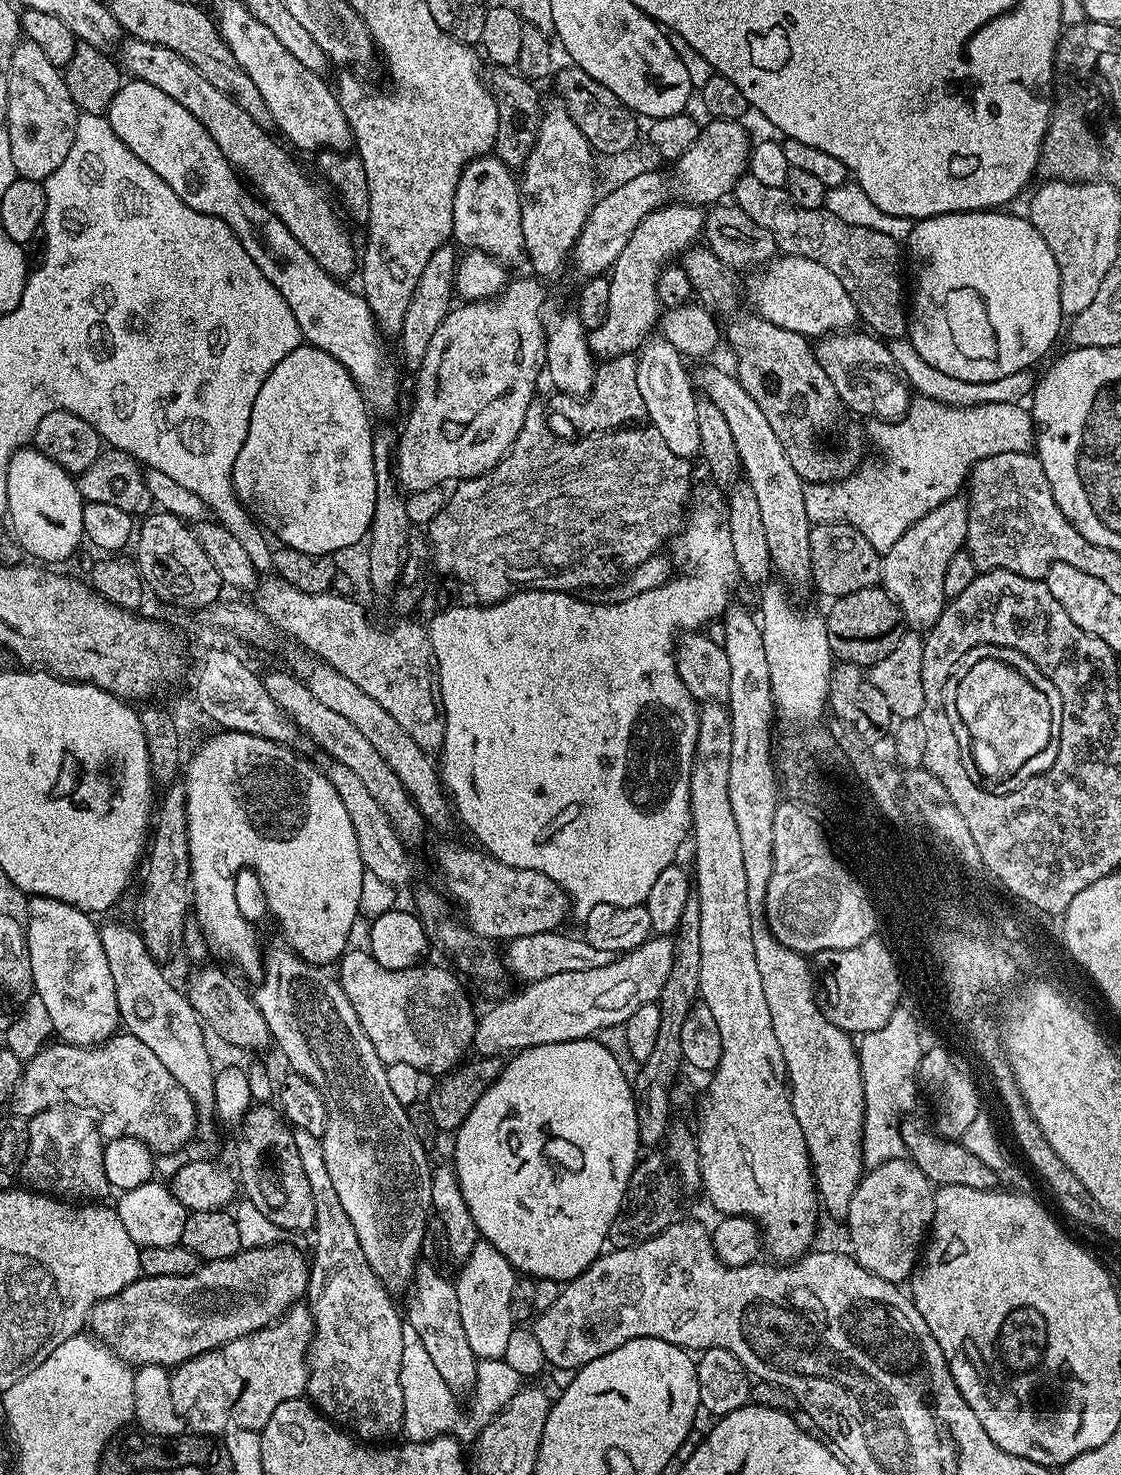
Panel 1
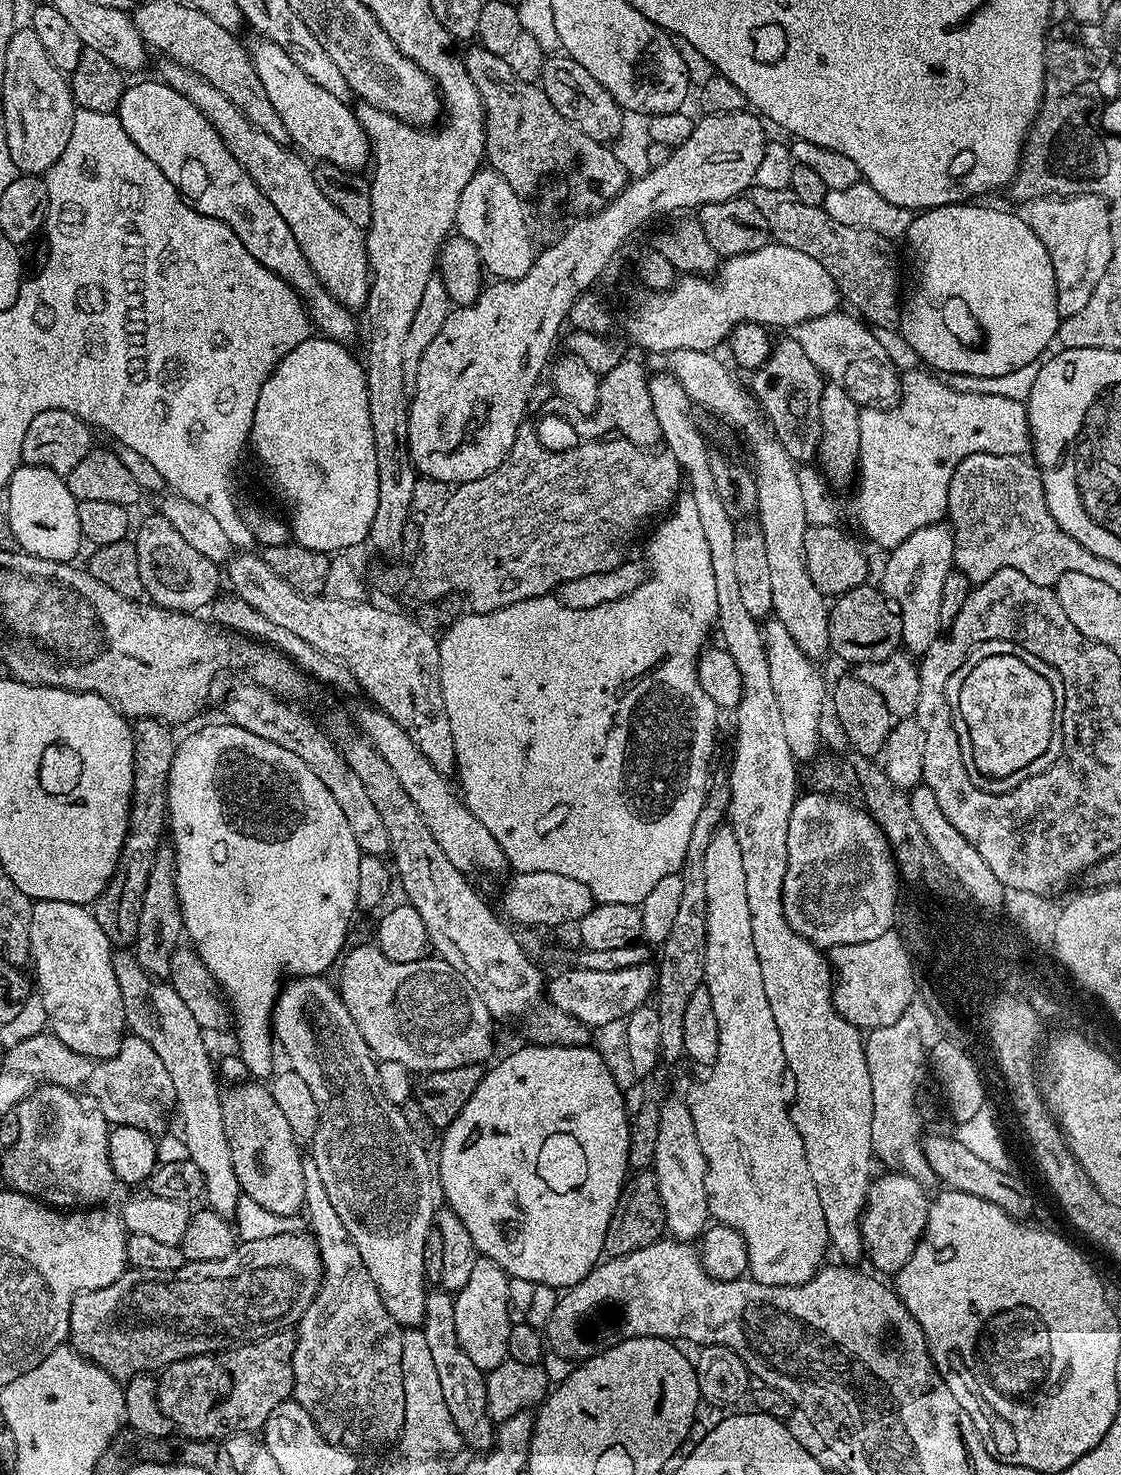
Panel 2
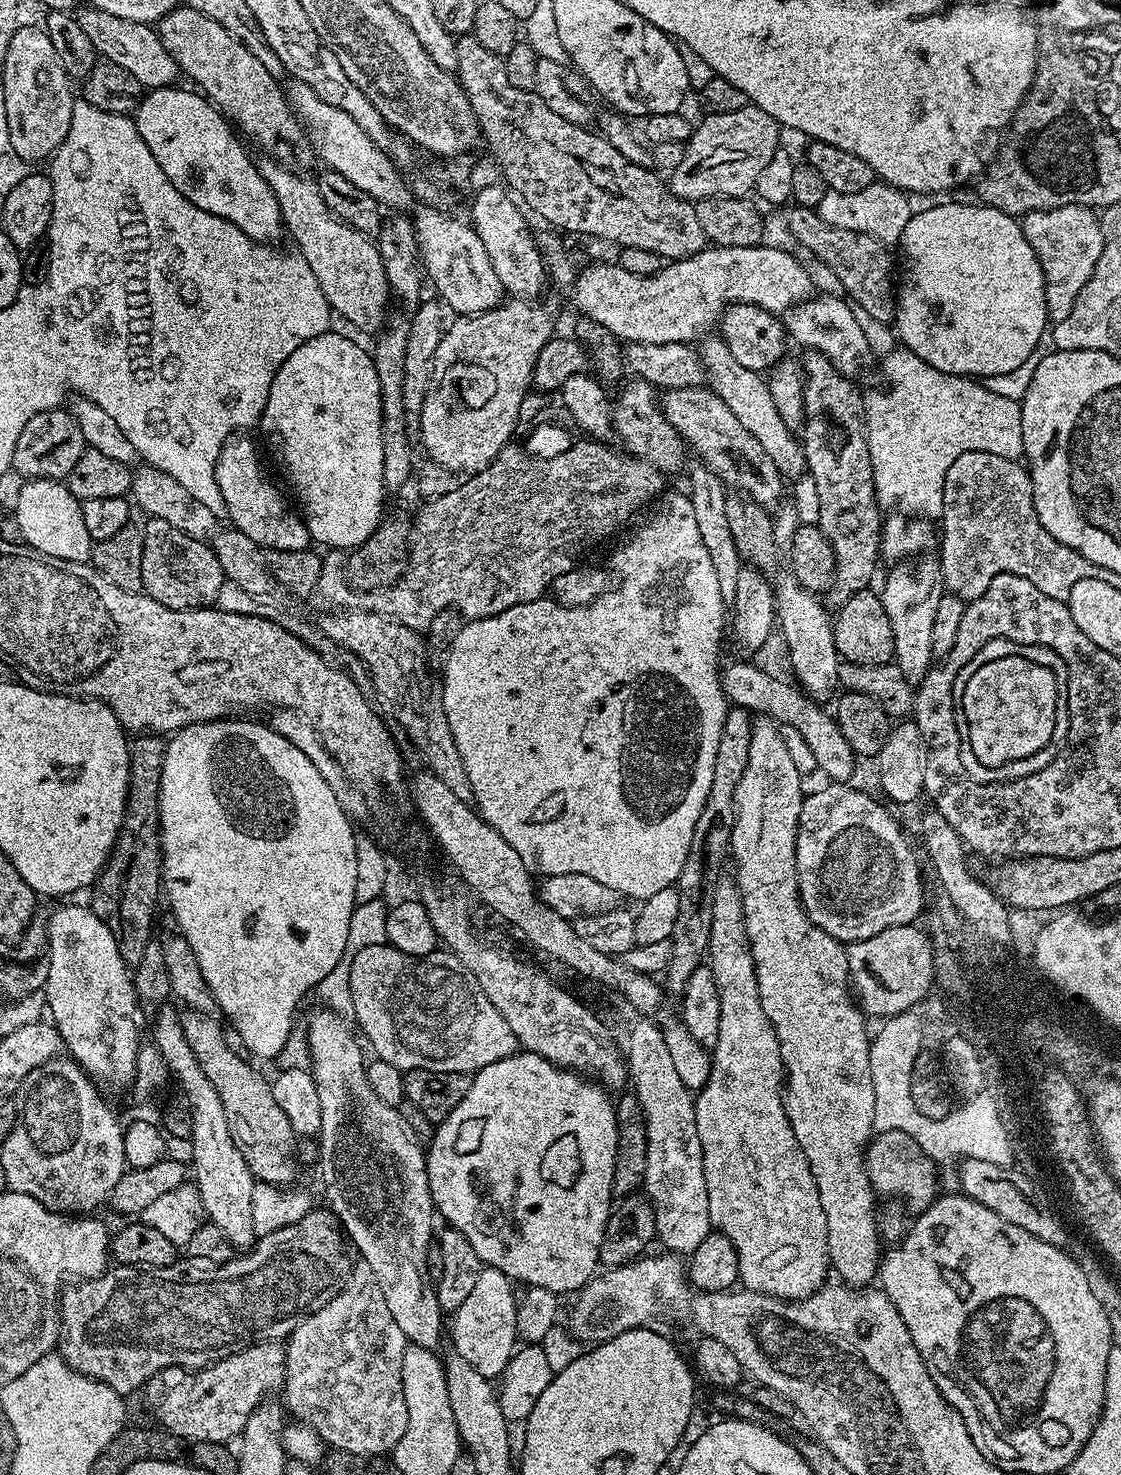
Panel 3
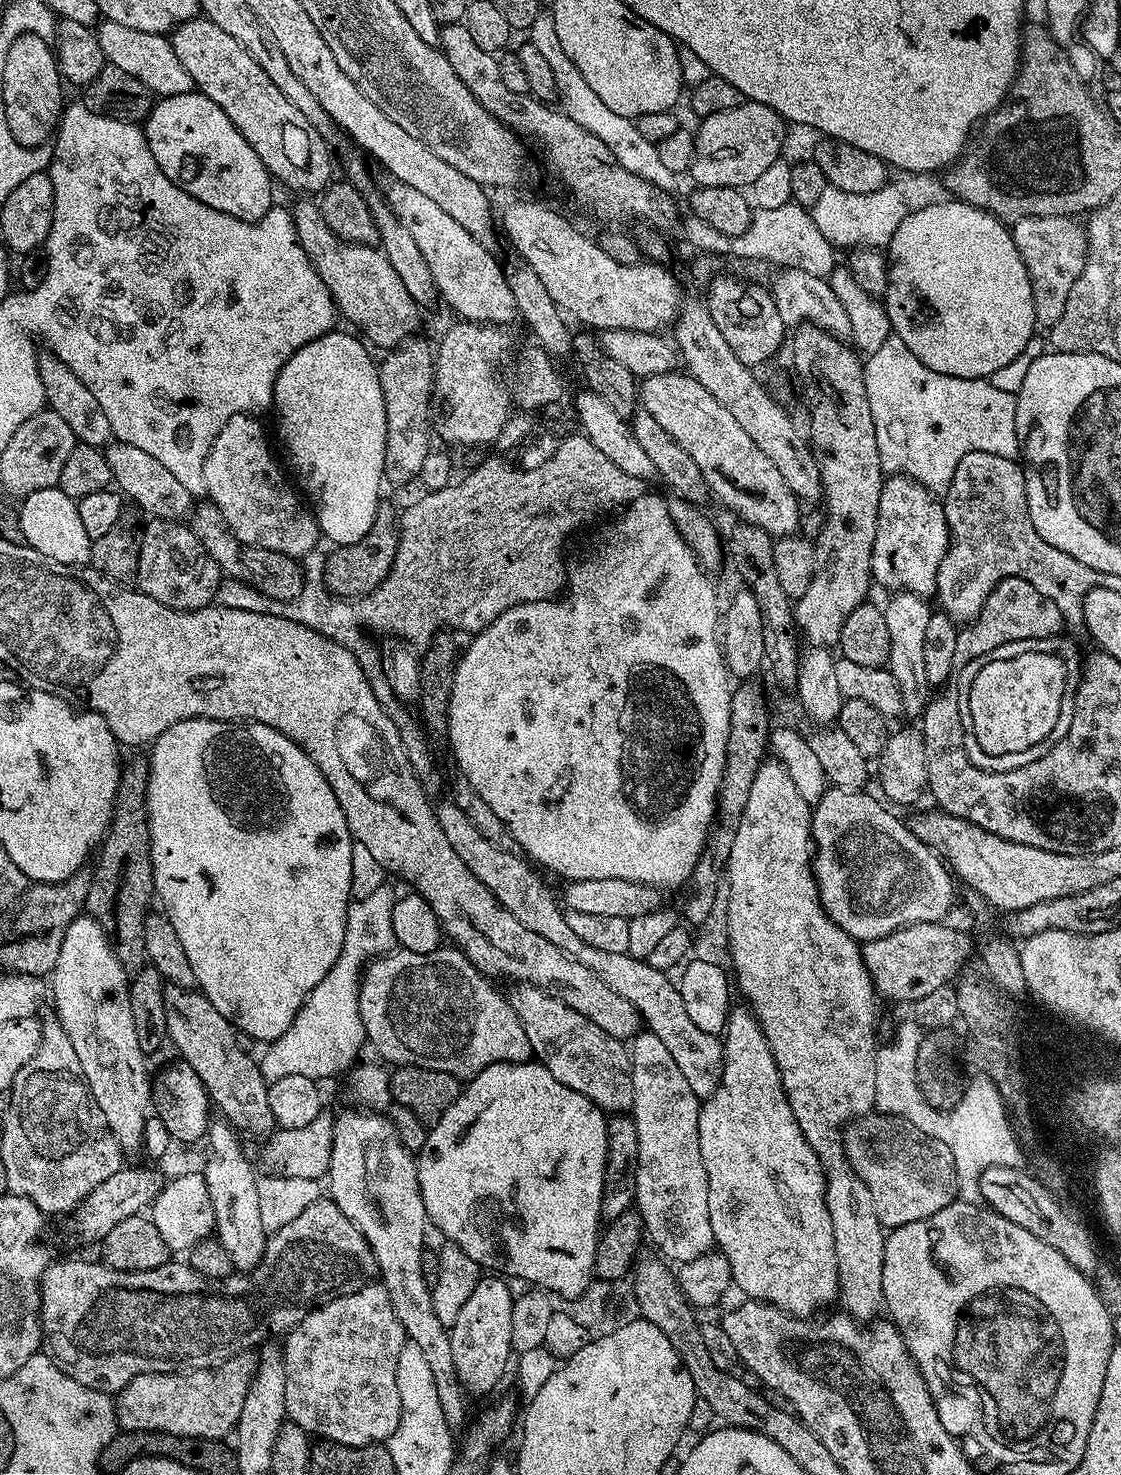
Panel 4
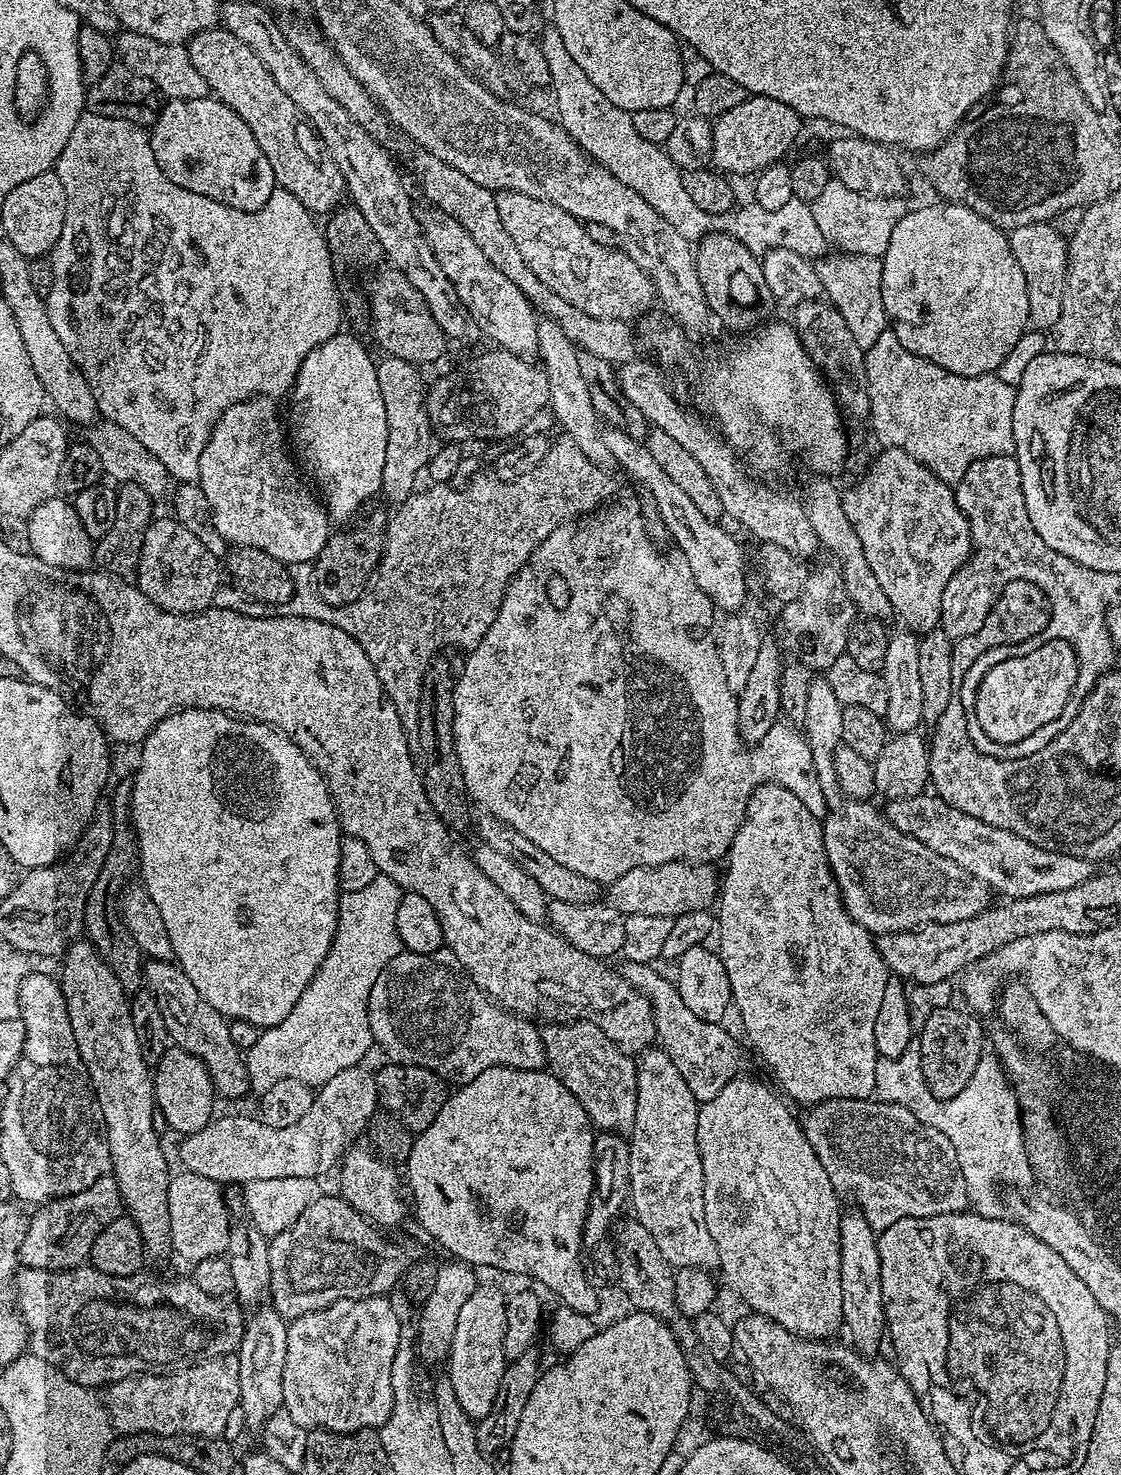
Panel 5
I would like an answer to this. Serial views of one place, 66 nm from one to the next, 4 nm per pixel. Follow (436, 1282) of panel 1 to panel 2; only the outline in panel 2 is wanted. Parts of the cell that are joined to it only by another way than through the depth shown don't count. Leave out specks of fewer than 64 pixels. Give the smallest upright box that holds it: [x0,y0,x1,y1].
[422,1291,494,1454]

